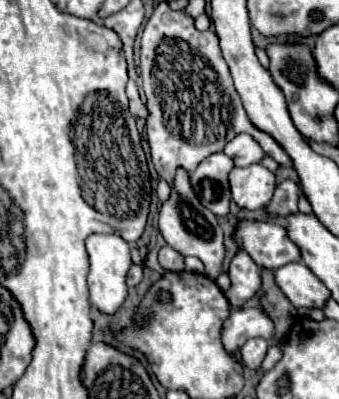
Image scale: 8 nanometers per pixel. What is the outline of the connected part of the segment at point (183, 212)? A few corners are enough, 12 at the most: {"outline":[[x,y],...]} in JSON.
{"outline":[[183,167],[159,209],[159,231],[217,279],[225,257],[217,217]]}

